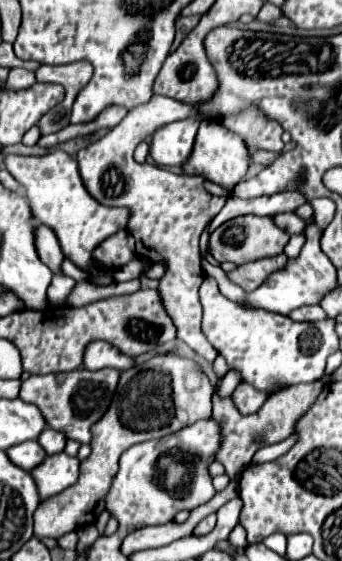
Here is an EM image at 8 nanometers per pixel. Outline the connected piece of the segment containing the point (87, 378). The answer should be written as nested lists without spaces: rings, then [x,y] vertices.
[[[103,368],[103,370],[73,370],[65,374],[45,374],[45,376],[29,376],[21,384],[19,398],[23,402],[35,404],[47,424],[53,430],[63,432],[67,438],[77,440],[81,444],[91,442],[91,426],[103,418],[107,412],[107,406],[111,404],[111,398],[115,394],[117,382],[119,382],[119,370],[113,368]]]

